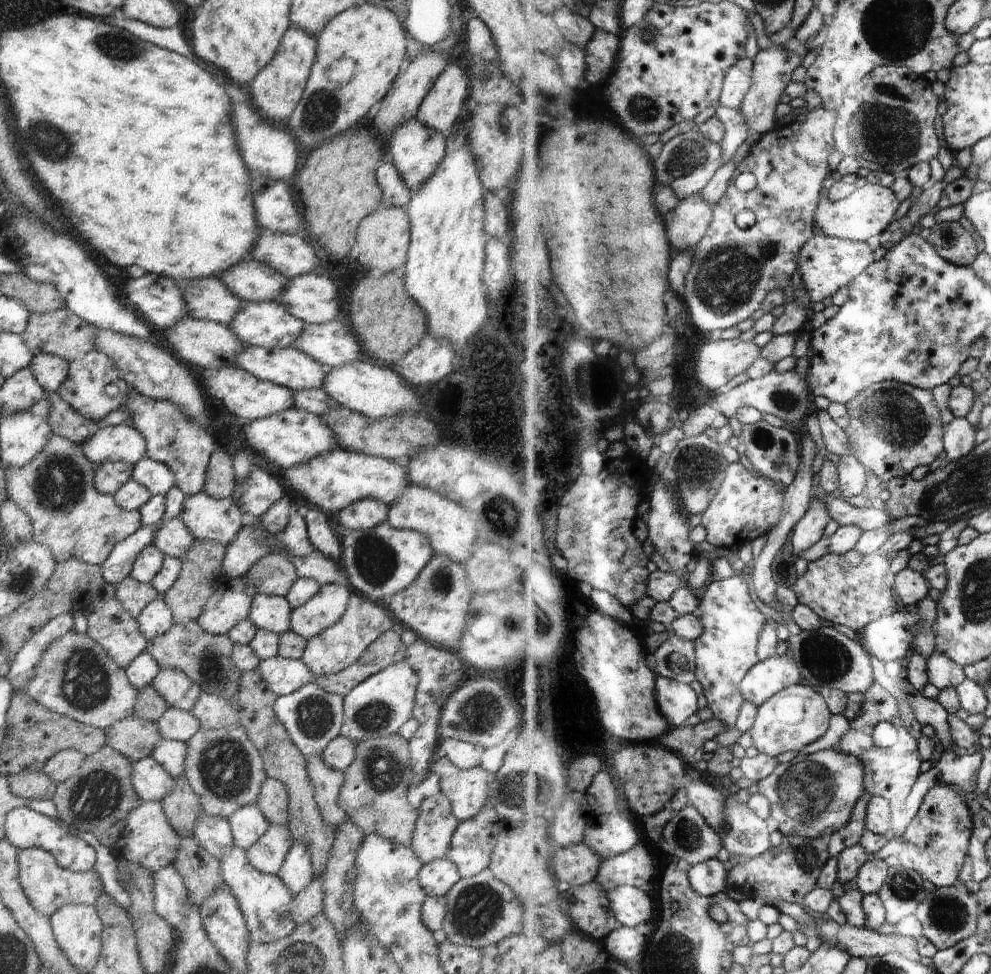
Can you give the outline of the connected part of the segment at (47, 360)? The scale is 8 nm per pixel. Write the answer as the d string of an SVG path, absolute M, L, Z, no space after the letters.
M37 354L29 364L34 378L46 394L57 392L60 384L68 376L69 362L53 354Z

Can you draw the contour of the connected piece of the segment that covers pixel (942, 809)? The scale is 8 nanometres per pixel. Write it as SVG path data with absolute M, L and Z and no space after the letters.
M948 784L936 786L928 792L914 824L904 836L908 846L902 854L902 866L910 866L921 872L930 884L936 884L940 888L954 886L960 880L964 864L968 862L972 834L975 834L974 820L964 796L960 796Z

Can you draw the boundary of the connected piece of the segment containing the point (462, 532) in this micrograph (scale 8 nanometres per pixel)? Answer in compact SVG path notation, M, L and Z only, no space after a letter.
M408 484L399 499L387 510L390 526L412 529L426 535L436 555L448 557L451 561L464 564L471 553L476 538L476 516L460 503L437 493L431 487Z

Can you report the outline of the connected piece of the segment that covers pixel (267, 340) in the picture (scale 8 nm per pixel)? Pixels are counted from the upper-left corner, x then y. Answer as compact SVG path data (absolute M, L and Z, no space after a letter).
M242 300L239 311L226 326L232 329L242 344L246 346L254 345L280 349L291 346L292 341L295 341L303 333L305 322L292 316L276 300L258 302Z

